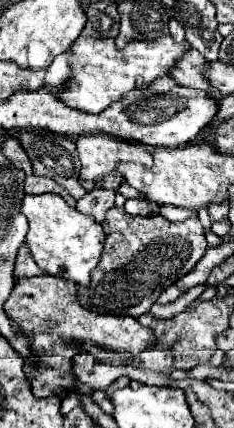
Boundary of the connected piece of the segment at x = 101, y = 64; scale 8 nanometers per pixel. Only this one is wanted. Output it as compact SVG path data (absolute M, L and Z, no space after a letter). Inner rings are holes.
M171 35L159 37L153 41L135 41L127 43L123 49L115 49L113 39L91 39L91 37L79 37L77 43L69 49L73 53L71 57L71 69L73 75L69 79L67 91L63 91L59 97L67 101L71 107L85 111L85 113L101 113L111 103L119 101L125 93L133 89L147 89L155 79L169 77L171 67L191 49L187 41L177 43ZM137 79L143 79L141 85L137 85Z

